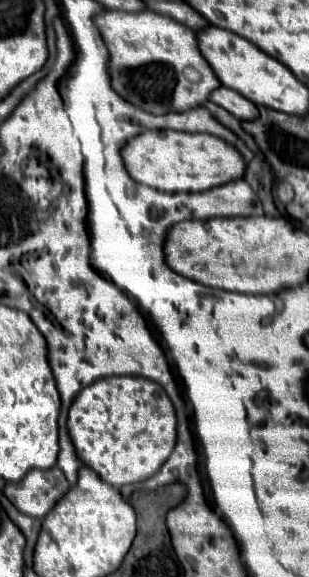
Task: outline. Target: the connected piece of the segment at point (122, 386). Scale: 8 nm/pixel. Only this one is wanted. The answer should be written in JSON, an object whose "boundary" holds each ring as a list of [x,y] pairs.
{"boundary":[[[105,377],[93,381],[75,397],[67,419],[69,437],[75,445],[79,461],[93,469],[105,483],[113,485],[115,489],[145,481],[153,473],[157,473],[157,469],[165,463],[175,447],[175,427],[175,409],[165,391],[157,383],[149,383],[141,377]]]}

